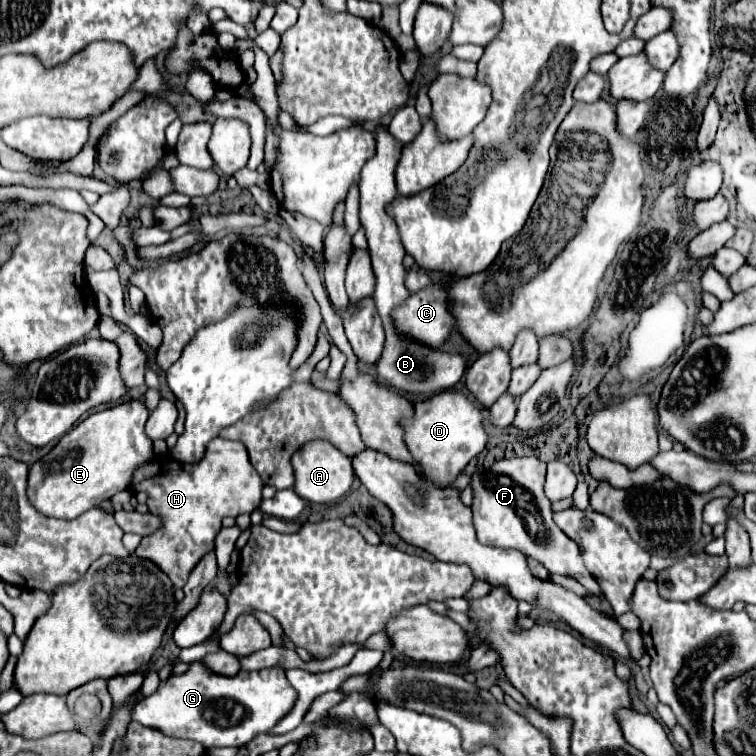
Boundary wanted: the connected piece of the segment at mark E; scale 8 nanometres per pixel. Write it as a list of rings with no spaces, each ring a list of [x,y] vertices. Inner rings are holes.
[[[128,401],[118,407],[92,413],[90,417],[86,417],[78,427],[74,427],[68,435],[64,435],[48,455],[44,455],[40,461],[30,465],[28,501],[32,503],[32,507],[36,507],[36,511],[42,511],[44,517],[76,519],[84,511],[96,507],[100,501],[110,499],[118,491],[124,491],[130,483],[134,469],[152,459],[152,441],[144,433],[146,419],[148,419],[148,409],[140,401]]]

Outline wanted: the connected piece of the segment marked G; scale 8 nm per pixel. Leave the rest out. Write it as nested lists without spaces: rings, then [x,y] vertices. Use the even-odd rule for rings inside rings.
[[[204,661],[190,663],[182,675],[160,681],[156,693],[140,699],[132,719],[158,729],[162,735],[192,739],[206,749],[242,747],[258,733],[268,733],[296,703],[296,691],[284,675],[284,667],[240,671],[234,677],[210,671]]]

